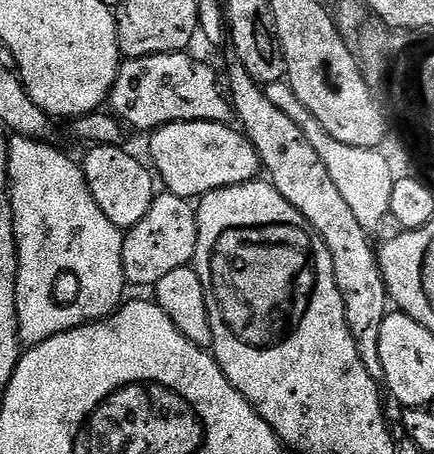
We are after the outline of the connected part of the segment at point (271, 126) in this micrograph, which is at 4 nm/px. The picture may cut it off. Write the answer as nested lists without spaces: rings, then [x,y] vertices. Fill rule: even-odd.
[[[237,62],[231,64],[226,90],[235,117],[238,116],[242,122],[242,124],[240,123],[241,129],[250,144],[257,150],[259,163],[265,171],[268,170],[271,176],[269,176],[269,179],[274,188],[286,202],[291,202],[296,210],[300,210],[305,220],[313,226],[316,232],[320,234],[325,245],[328,246],[328,250],[332,254],[334,277],[345,302],[345,318],[348,322],[349,332],[353,336],[353,341],[356,342],[357,353],[360,354],[360,360],[364,363],[368,374],[372,375],[374,380],[382,382],[384,381],[384,368],[379,352],[380,327],[383,325],[384,318],[388,315],[390,303],[386,292],[386,284],[383,281],[382,273],[378,270],[377,253],[368,242],[367,236],[369,235],[360,226],[360,222],[353,215],[348,202],[341,197],[339,190],[333,185],[332,178],[329,177],[324,162],[321,162],[319,154],[313,149],[308,138],[304,137],[304,132],[300,130],[296,122],[293,122],[292,118],[288,118],[283,111],[278,110],[268,100],[265,89],[248,74],[242,64]]]

